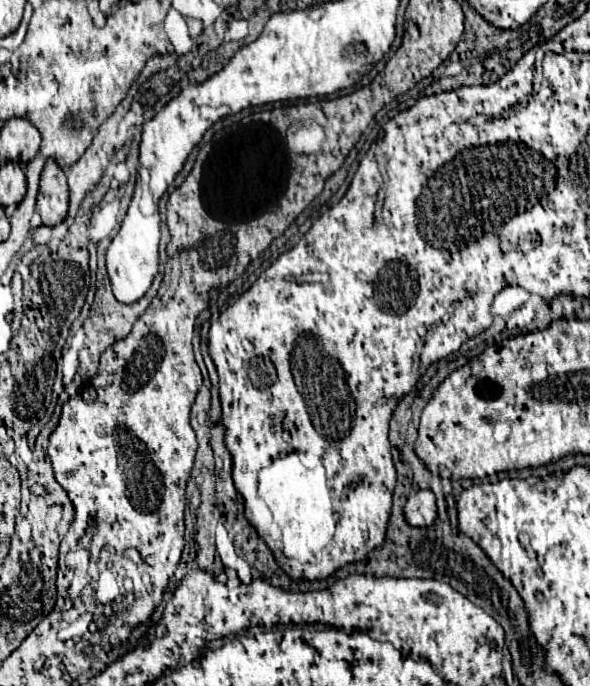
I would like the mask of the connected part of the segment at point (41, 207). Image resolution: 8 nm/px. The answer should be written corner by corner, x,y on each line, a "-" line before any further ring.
46,162
42,170
36,212
40,214
44,226
64,222
68,214
68,184
62,168
56,162

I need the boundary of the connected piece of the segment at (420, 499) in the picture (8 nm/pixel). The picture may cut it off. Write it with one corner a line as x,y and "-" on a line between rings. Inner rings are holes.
432,490
412,492
404,506
404,518
410,526
432,526
436,520
436,498

